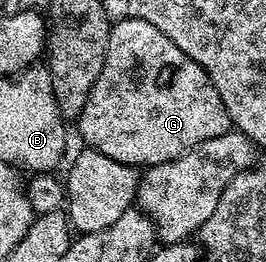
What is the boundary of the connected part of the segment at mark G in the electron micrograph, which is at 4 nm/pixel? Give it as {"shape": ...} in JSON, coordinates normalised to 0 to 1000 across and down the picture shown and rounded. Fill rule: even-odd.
{"shape":[[[496,61],[466,65],[444,84],[436,73],[414,95],[387,275],[372,275],[372,305],[357,305],[357,336],[342,336],[342,366],[327,382],[312,427],[282,458],[282,481],[305,508],[308,534],[320,538],[316,553],[338,573],[387,580],[387,595],[417,595],[417,611],[447,611],[519,641],[556,641],[613,626],[620,615],[658,615],[665,599],[688,595],[707,573],[763,550],[767,538],[793,534],[797,523],[838,519],[861,504],[868,469],[853,443],[853,412],[838,412],[838,382],[823,382],[823,351],[808,336],[808,321],[793,321],[771,263],[748,244],[733,244],[733,229],[718,229],[718,214],[703,214],[703,198],[688,198],[688,183],[662,176],[624,130],[598,122],[598,107],[583,107],[583,92],[553,92],[553,76],[523,76]]]}

